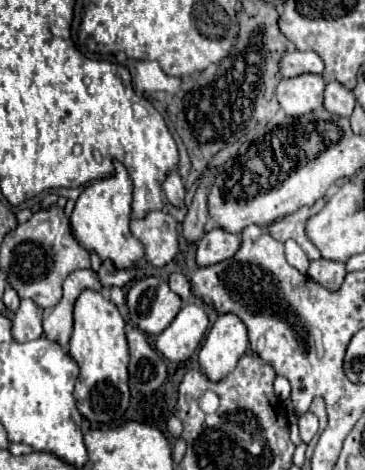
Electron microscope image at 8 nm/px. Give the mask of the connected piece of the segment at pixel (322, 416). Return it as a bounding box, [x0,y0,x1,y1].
[310,399,326,431]

